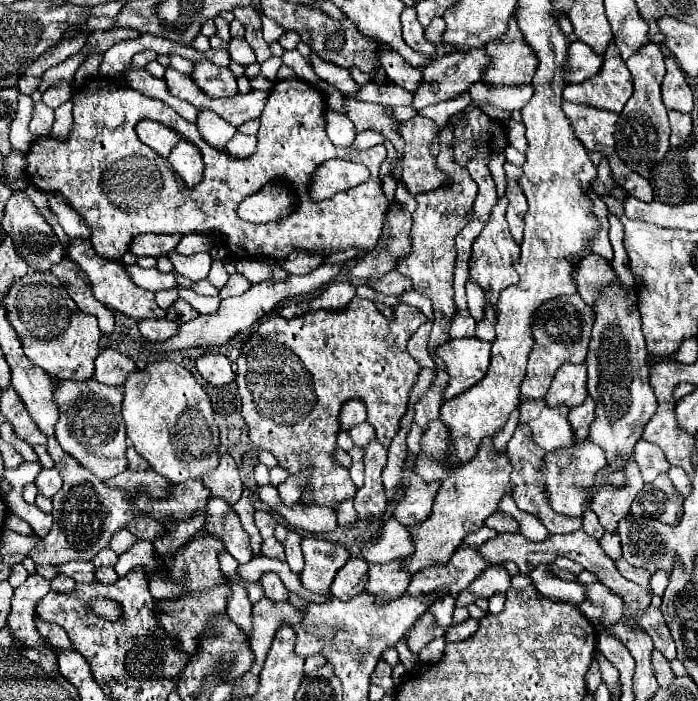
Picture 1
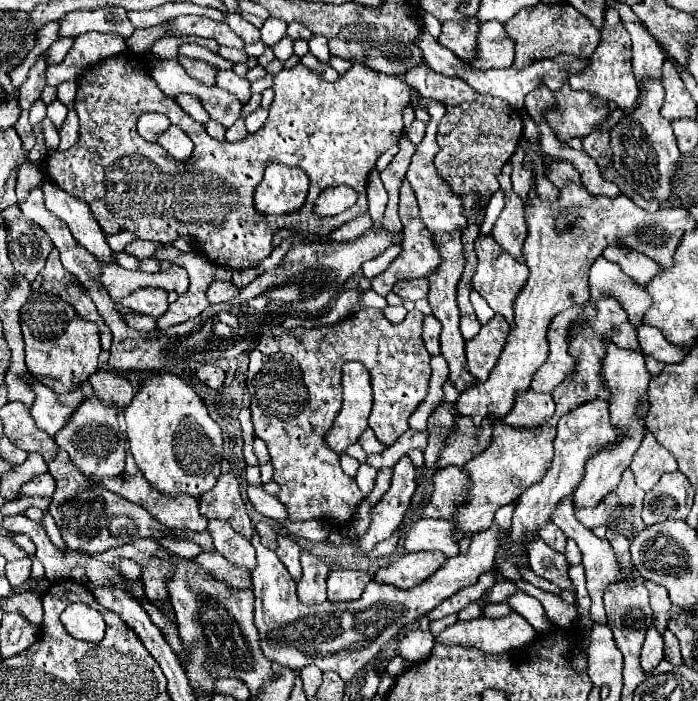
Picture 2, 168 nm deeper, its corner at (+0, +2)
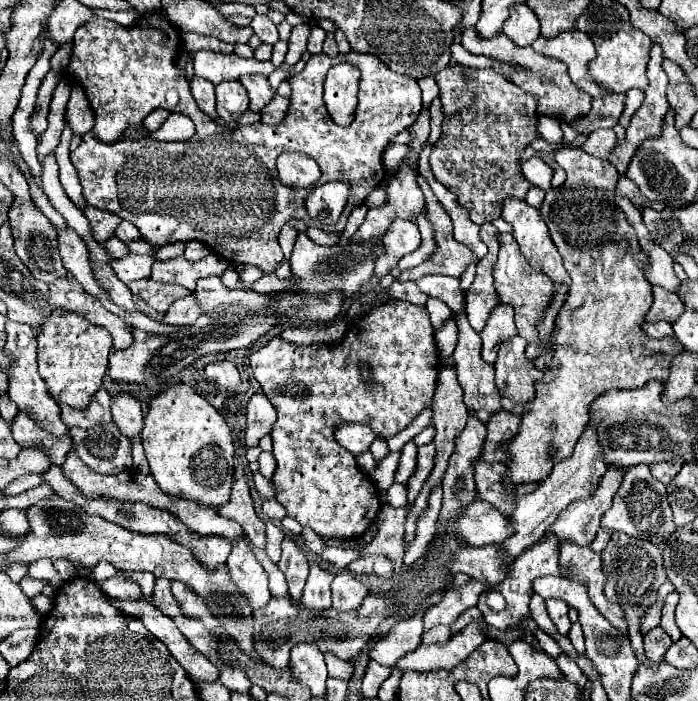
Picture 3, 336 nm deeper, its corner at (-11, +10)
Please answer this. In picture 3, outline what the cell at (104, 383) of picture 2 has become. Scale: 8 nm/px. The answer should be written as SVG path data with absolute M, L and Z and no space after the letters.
M128 394L112 396L112 418L118 430L128 438L136 440L142 432L142 410L140 402Z

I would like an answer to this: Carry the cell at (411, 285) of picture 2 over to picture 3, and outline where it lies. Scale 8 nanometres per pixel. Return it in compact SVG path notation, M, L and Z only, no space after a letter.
M424 276L416 280L416 284L428 294L438 300L442 300L454 314L460 314L464 310L464 290L460 288L458 278L448 276Z

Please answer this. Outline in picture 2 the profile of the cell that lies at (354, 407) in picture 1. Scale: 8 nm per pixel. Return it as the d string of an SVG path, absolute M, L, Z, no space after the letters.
M361 362L343 364L343 406L327 434L327 444L337 454L343 454L349 444L357 442L367 428L373 402L369 378L371 376Z

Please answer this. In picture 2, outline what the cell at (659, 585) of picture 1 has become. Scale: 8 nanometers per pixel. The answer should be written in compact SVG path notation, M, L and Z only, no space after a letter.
M645 580L645 586L647 586L647 590L649 590L653 616L657 618L657 630L663 634L663 632L665 632L665 622L667 622L669 610L671 610L669 594L665 592L665 588L663 588L661 584L655 584L655 582L651 582L651 580Z

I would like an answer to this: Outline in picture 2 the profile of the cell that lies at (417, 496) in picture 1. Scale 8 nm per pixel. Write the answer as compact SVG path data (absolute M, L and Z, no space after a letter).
M447 466L433 476L433 494L431 502L423 504L419 510L421 518L445 518L453 516L453 500L457 492L465 488L465 472L457 466Z

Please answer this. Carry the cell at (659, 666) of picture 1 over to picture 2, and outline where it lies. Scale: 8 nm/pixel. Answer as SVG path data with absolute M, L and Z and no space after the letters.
M651 626L641 650L641 666L649 674L663 660L663 638L657 634L657 628Z

